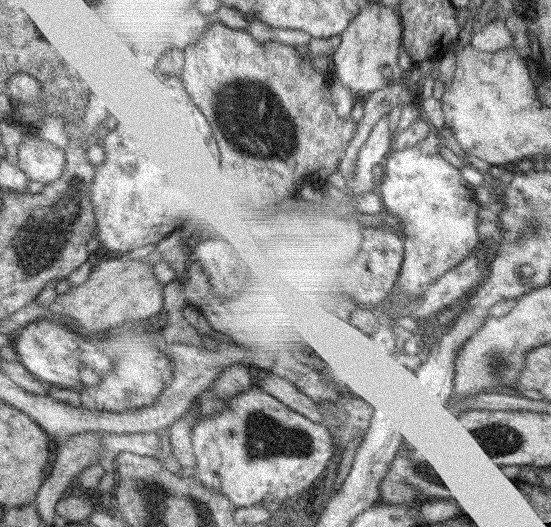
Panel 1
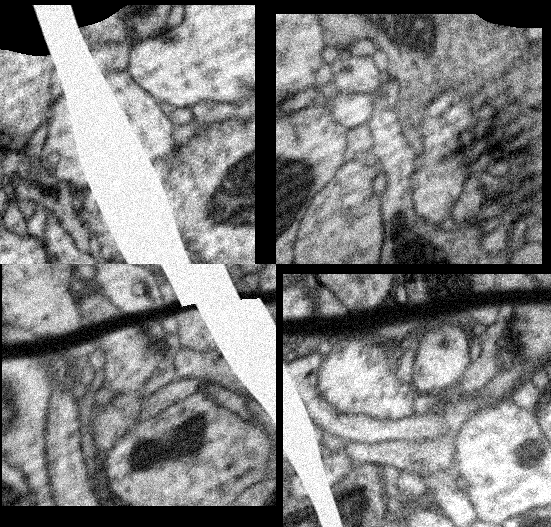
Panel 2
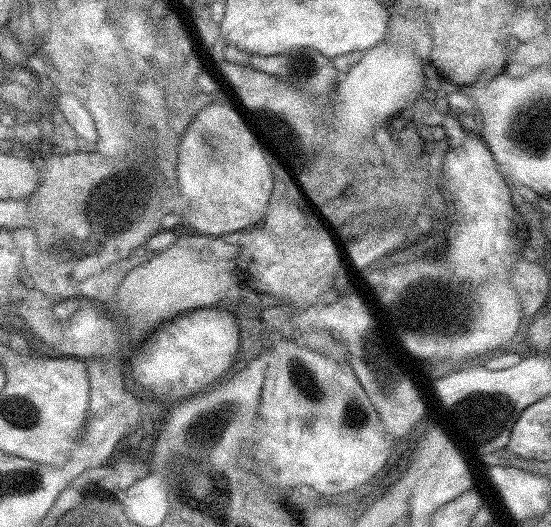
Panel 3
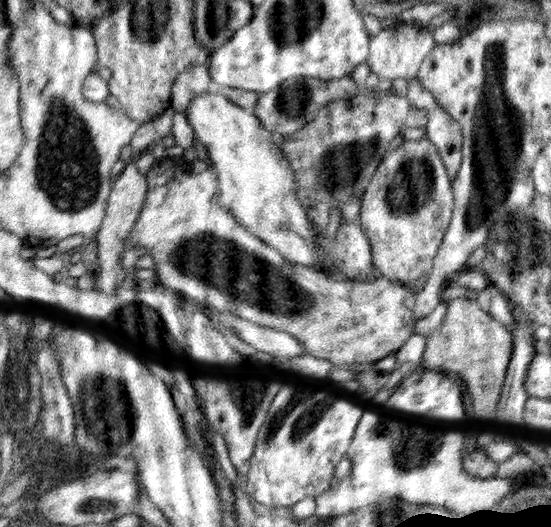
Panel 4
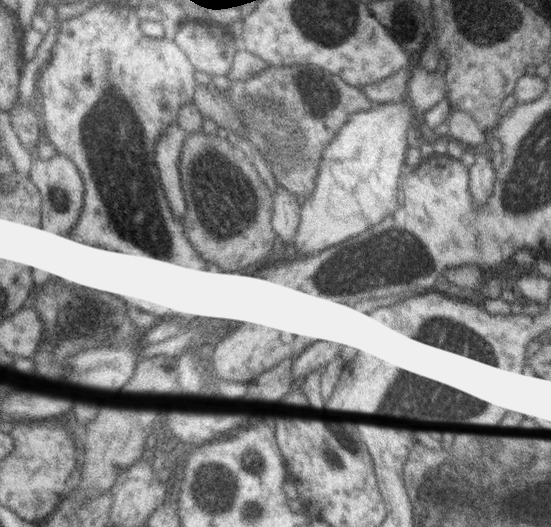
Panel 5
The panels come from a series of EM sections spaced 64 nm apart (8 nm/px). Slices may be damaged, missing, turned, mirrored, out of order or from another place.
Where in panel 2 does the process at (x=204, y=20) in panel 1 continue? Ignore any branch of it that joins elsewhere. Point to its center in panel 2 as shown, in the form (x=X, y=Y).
(x=352, y=110)

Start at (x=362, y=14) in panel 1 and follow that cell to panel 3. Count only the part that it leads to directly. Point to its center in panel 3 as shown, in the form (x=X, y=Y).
(x=390, y=76)

